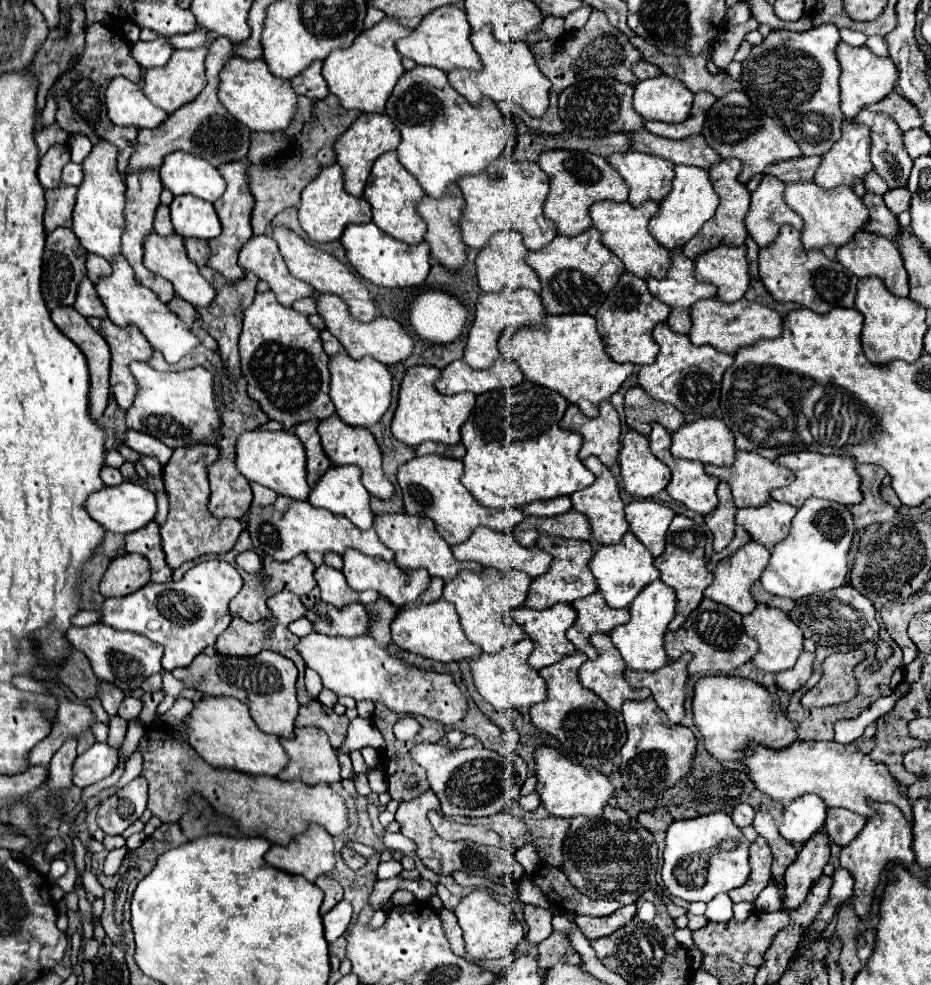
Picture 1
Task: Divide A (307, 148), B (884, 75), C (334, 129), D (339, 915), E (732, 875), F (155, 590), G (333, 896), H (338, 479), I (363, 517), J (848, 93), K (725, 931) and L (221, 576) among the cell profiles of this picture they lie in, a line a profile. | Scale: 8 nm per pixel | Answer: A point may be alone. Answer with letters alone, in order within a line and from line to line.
A C
B J
D
E
F L
G
H I
K

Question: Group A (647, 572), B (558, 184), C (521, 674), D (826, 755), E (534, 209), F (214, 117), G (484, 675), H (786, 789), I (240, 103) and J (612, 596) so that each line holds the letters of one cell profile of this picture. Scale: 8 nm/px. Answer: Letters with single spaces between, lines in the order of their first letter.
A J
B
C G
D H
E
F
I

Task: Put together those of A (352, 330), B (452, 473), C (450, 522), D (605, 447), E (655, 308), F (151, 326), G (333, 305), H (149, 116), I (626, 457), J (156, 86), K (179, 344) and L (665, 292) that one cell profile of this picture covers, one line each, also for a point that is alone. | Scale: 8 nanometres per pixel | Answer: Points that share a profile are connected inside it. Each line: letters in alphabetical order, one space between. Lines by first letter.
A G
B C
D
E
F K
H
I
J
L

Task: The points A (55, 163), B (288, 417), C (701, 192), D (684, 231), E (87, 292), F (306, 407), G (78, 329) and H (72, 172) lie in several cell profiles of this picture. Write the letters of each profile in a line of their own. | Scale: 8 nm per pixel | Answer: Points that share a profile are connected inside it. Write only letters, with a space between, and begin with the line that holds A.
A
B F
C D
E
G
H

